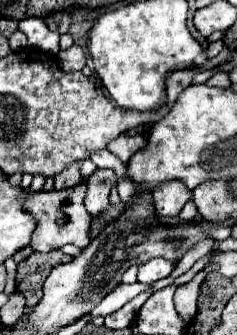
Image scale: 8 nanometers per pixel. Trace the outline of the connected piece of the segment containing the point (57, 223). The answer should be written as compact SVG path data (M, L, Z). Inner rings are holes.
M81 181L73 187L65 187L61 191L37 191L37 193L27 193L23 197L23 209L29 211L33 215L33 219L37 221L37 229L33 231L31 237L31 247L47 253L51 249L59 249L67 243L77 245L81 249L85 249L89 245L89 225L91 225L91 215L87 213L85 205L83 205L83 197L85 197L85 189L87 183Z

